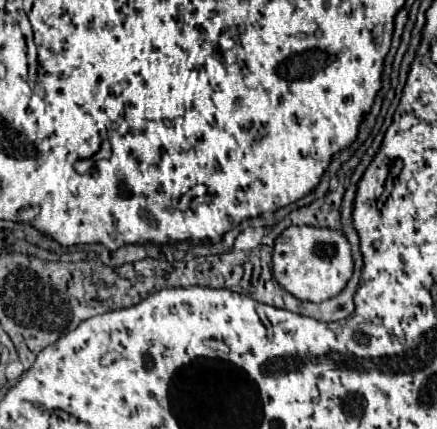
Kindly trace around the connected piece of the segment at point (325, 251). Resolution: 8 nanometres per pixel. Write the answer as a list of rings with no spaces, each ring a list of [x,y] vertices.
[[[287,227],[273,245],[273,277],[299,301],[321,303],[343,291],[353,271],[353,257],[349,241],[343,233],[321,227]]]

